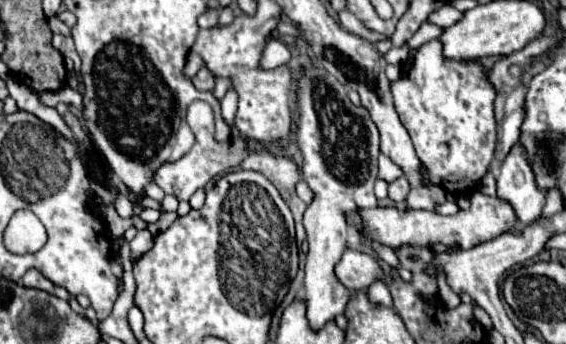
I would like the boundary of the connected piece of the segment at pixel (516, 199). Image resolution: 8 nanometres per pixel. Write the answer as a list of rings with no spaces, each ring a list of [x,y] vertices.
[[[513,145],[497,173],[497,197],[513,205],[519,223],[533,223],[545,205],[545,191],[537,187],[525,147]]]

